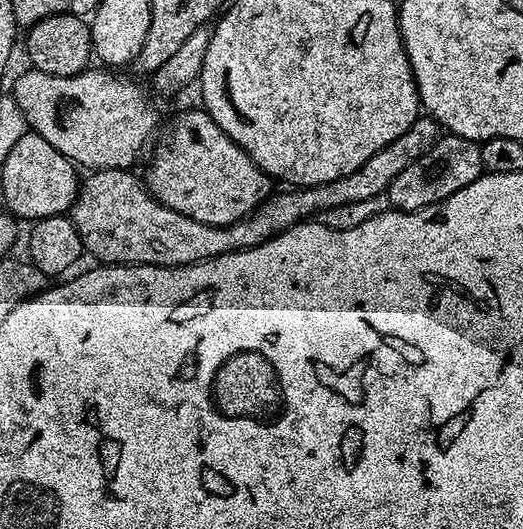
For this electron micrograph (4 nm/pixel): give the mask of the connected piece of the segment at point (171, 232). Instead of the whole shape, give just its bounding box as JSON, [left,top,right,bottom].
[69,116,441,266]

